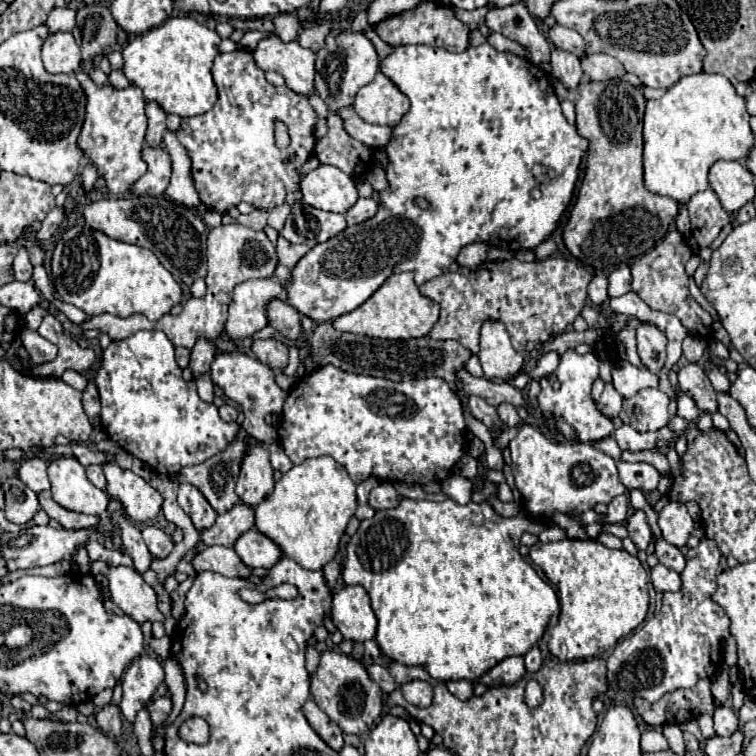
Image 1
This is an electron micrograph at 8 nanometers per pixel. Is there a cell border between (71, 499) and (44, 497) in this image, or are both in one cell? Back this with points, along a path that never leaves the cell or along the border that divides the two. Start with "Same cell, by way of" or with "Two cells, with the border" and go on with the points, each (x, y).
Two cells, with the border (50, 490), (54, 501), (62, 507), (70, 511), (85, 513), (86, 515), (99, 515), (103, 517)

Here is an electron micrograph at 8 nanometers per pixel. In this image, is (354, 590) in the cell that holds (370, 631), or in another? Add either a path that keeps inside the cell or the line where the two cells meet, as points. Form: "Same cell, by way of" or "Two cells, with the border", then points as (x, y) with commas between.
Same cell, by way of (361, 609)

